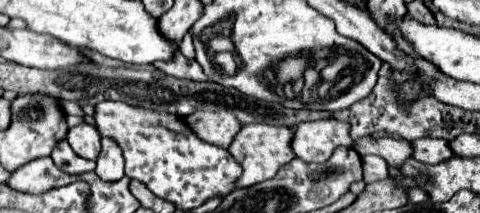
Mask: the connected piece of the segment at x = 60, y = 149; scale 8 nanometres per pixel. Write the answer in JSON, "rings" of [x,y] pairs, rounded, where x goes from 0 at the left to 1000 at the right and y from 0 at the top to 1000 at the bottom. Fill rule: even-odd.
{"rings":[[[133,648],[133,667],[121,667],[121,685],[108,704],[104,732],[108,732],[113,770],[129,808],[142,808],[142,817],[175,817],[175,808],[192,808],[200,789],[196,751],[163,742],[163,723],[154,723],[154,704],[138,667],[138,648]]]}

